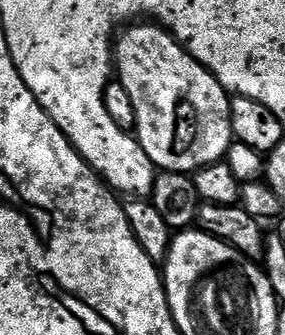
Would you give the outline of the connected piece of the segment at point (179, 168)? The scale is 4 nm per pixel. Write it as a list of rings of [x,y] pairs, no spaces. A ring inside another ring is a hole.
[[[137,21],[126,26],[115,39],[115,75],[127,89],[135,109],[135,138],[162,172],[196,173],[203,167],[224,160],[235,140],[231,129],[231,95],[211,72],[185,50],[170,31],[152,21]]]

